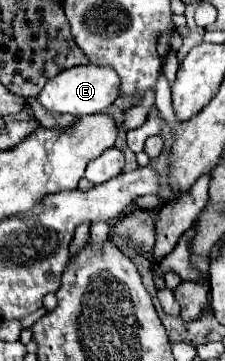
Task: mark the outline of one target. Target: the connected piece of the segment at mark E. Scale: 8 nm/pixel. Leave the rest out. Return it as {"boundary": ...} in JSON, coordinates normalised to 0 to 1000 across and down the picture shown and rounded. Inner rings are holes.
{"boundary":[[[347,180],[311,186],[249,208],[249,219],[213,224],[178,263],[160,269],[213,307],[320,313],[320,319],[409,319],[489,296],[533,269],[533,213],[498,186],[462,180]]]}

